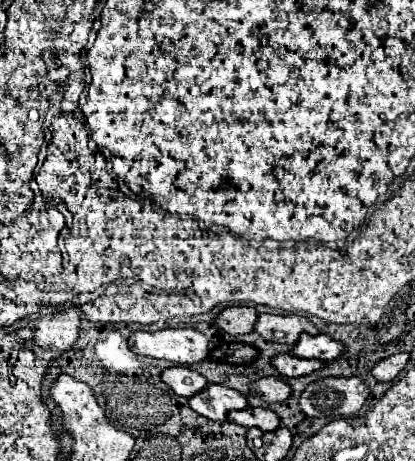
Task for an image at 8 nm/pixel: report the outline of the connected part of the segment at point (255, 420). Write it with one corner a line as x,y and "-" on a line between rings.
248,408
228,414
230,422
236,422
246,428
260,428
262,432
272,432
280,426
280,418
270,408

